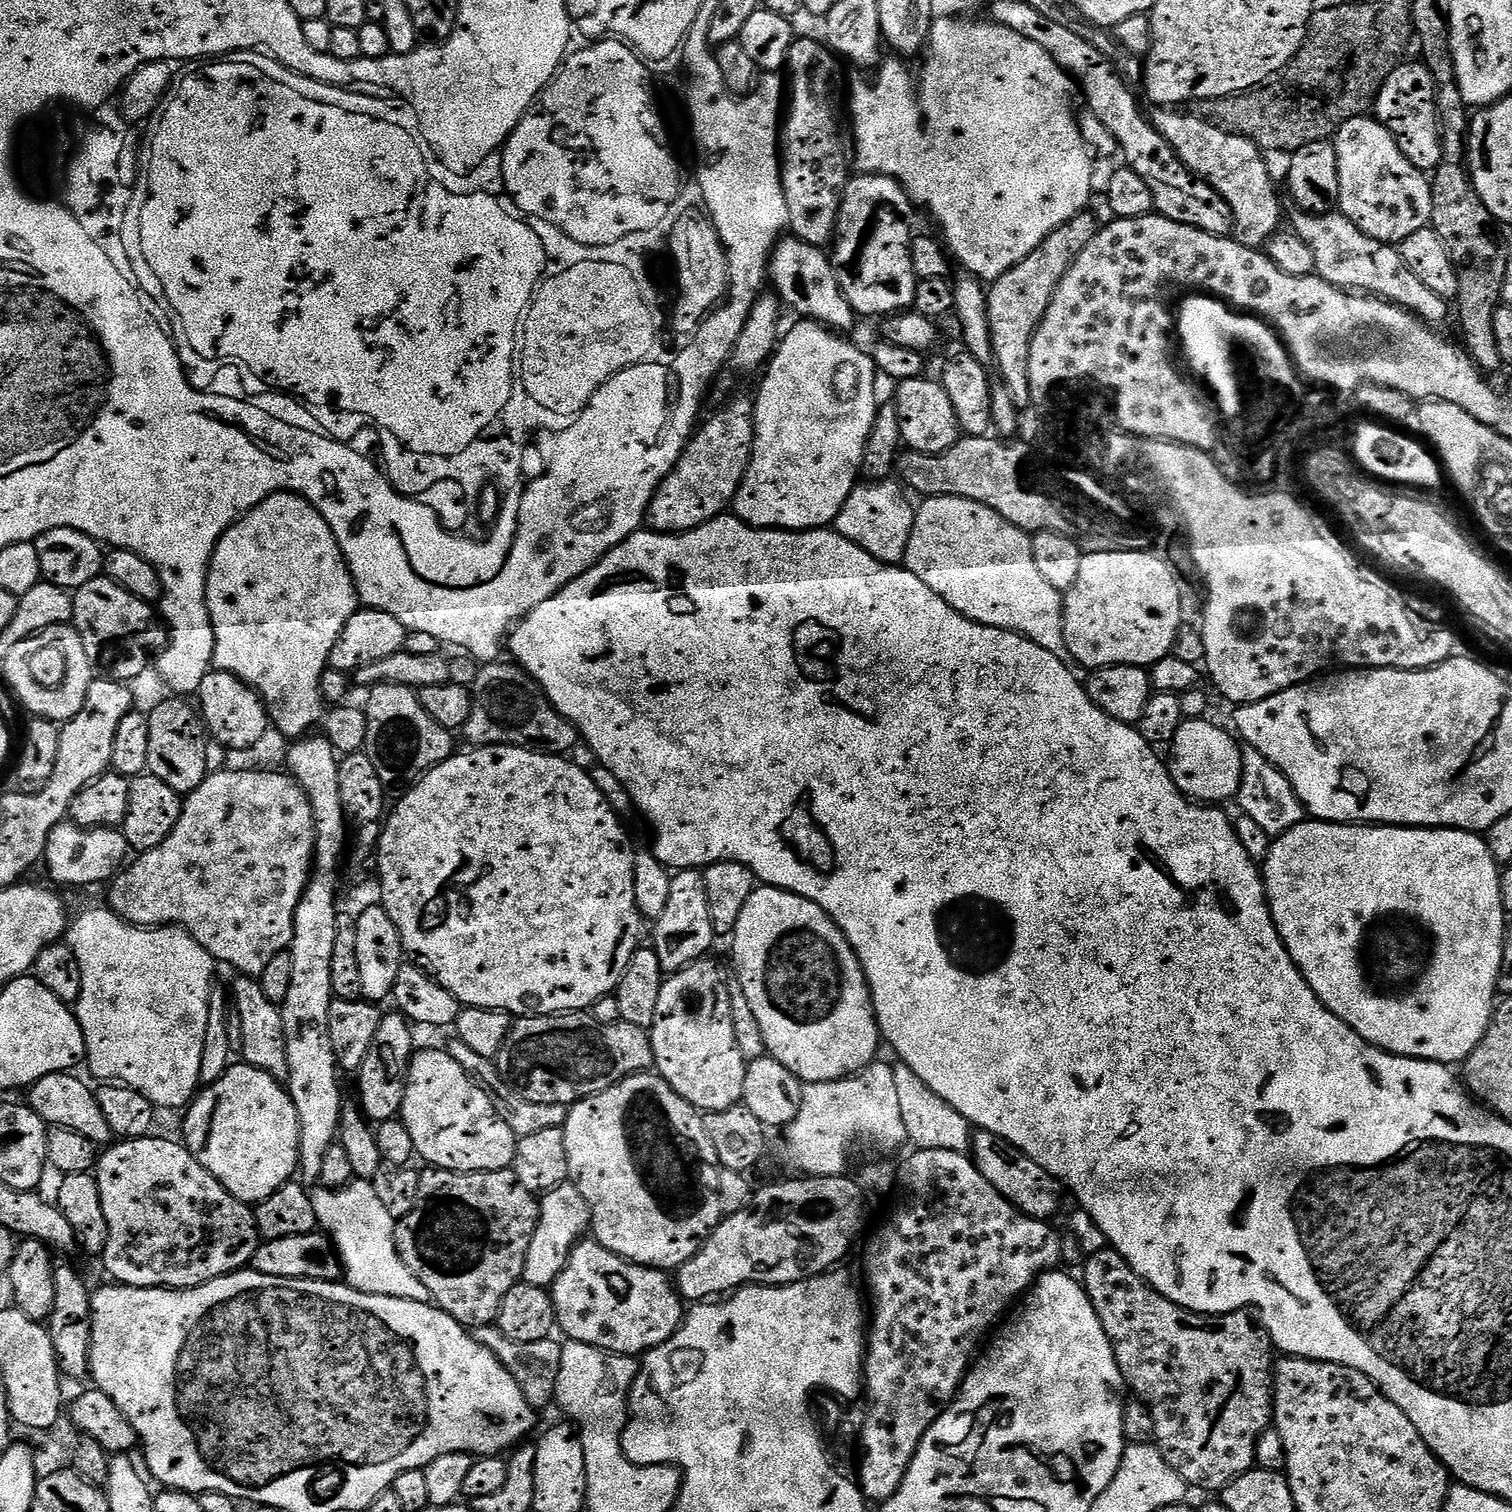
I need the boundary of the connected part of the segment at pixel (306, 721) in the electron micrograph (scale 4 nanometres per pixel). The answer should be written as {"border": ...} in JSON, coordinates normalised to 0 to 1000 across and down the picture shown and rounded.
{"border":[[[181,325],[177,327],[176,330],[173,331],[171,335],[168,335],[167,336],[163,337],[161,341],[157,343],[155,347],[151,347],[151,350],[149,352],[146,353],[146,358],[143,359],[142,362],[140,364],[140,371],[139,372],[139,374],[138,375],[136,379],[136,383],[135,384],[135,399],[136,400],[136,403],[139,406],[139,409],[140,409],[140,423],[142,424],[140,427],[140,435],[142,439],[142,441],[147,444],[151,444],[152,446],[155,446],[158,448],[159,450],[163,450],[166,455],[169,456],[171,458],[172,461],[175,463],[175,465],[177,467],[177,476],[181,479],[182,483],[183,481],[186,484],[188,487],[193,487],[192,488],[198,488],[202,485],[206,485],[207,483],[206,481],[209,478],[211,478],[212,476],[214,474],[214,470],[216,470],[216,466],[212,460],[212,444],[208,443],[208,444],[201,444],[201,439],[209,439],[212,438],[213,433],[216,433],[218,430],[221,430],[221,425],[224,425],[224,419],[226,419],[226,414],[229,414],[229,411],[231,409],[236,403],[237,401],[237,395],[235,394],[235,385],[233,384],[233,380],[231,380],[231,377],[230,376],[230,372],[228,371],[228,367],[226,366],[226,364],[225,363],[225,358],[221,356],[221,353],[220,353],[220,348],[216,345],[216,343],[212,340],[212,338],[209,337],[205,331],[201,330],[200,328],[195,326],[195,325]]]}

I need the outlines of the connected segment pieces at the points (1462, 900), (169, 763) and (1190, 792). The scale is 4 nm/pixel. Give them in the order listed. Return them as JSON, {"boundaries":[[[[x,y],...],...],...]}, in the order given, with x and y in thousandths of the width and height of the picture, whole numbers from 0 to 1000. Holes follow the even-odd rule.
{"boundaries":[[[[870,541],[843,554],[838,567],[835,570],[836,591],[839,595],[841,609],[853,634],[864,647],[866,655],[869,655],[874,663],[882,671],[888,673],[890,679],[895,680],[904,690],[923,698],[933,698],[935,701],[948,701],[956,705],[963,705],[970,701],[987,677],[988,665],[991,661],[992,640],[995,636],[996,616],[992,577],[993,575],[984,562],[983,555],[967,548],[879,545]]],[[[112,462],[107,464],[101,471],[97,472],[99,478],[99,501],[98,502],[98,511],[107,515],[112,522],[120,525],[127,524],[139,513],[138,508],[138,492],[139,487],[135,481],[134,476],[129,468],[124,466],[122,462]]],[[[799,475],[784,476],[774,493],[775,517],[782,526],[797,533],[807,533],[818,526],[822,511],[821,493],[814,483],[801,479]],[[818,492],[818,493],[817,493]]]]}

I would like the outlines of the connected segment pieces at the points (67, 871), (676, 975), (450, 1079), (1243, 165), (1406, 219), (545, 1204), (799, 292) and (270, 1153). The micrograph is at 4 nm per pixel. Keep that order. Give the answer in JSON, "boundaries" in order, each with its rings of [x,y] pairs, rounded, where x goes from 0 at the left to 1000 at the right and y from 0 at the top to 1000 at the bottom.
{"boundaries":[[[[47,544],[36,546],[29,563],[32,577],[40,585],[66,585],[68,582],[73,583],[83,573],[85,566],[86,562],[81,550],[76,548],[55,548]]],[[[471,634],[460,635],[450,643],[445,643],[440,647],[438,657],[435,657],[435,671],[433,671],[430,685],[434,700],[433,708],[454,730],[468,737],[485,733],[491,728],[495,704],[491,697],[488,697],[488,689],[485,689],[485,673],[483,671],[481,648]]],[[[283,693],[281,696],[276,695],[273,698],[271,705],[270,706],[270,715],[269,716],[269,724],[267,728],[265,732],[264,740],[269,745],[269,747],[271,749],[271,752],[273,753],[273,758],[274,764],[278,767],[280,767],[281,771],[285,771],[286,773],[292,775],[326,775],[327,774],[332,774],[333,772],[339,772],[339,767],[341,763],[342,751],[337,747],[337,745],[335,745],[335,742],[331,738],[331,733],[323,726],[322,722],[317,719],[317,716],[313,712],[310,712],[308,708],[306,708],[306,705],[303,705],[303,702],[300,702],[300,700],[296,694],[291,696],[288,693]]],[[[772,70],[765,71],[764,73],[761,77],[762,84],[771,91],[776,102],[779,102],[780,106],[788,113],[792,120],[800,122],[813,136],[816,157],[825,164],[835,165],[848,151],[847,130],[839,114],[837,101],[829,93],[812,87],[795,77],[782,77],[780,75],[782,73]]],[[[903,75],[893,78],[884,85],[885,102],[885,139],[901,155],[915,161],[926,162],[933,155],[945,150],[947,147],[947,120],[925,97],[913,80]]],[[[378,782],[372,782],[363,788],[359,789],[356,796],[357,807],[354,810],[353,819],[351,821],[351,827],[348,829],[346,849],[364,853],[369,843],[372,843],[379,824],[387,819],[392,809],[392,804],[388,798],[388,792],[382,790],[382,787]]],[[[519,155],[514,159],[513,163],[508,171],[508,183],[509,188],[513,190],[513,195],[521,203],[522,201],[527,206],[527,210],[539,212],[540,214],[556,221],[563,220],[563,217],[567,214],[567,210],[563,206],[560,194],[557,194],[554,189],[550,169],[546,165],[536,163],[527,156]]],[[[161,702],[154,703],[151,710],[144,713],[144,716],[137,718],[127,729],[124,731],[124,735],[121,756],[128,763],[128,766],[131,766],[134,771],[136,771],[136,774],[139,774],[139,776],[142,776],[142,779],[147,782],[149,787],[161,796],[172,796],[179,792],[181,787],[191,782],[196,777],[198,772],[197,734],[194,734],[194,729],[190,726],[190,719],[179,710]]]]}

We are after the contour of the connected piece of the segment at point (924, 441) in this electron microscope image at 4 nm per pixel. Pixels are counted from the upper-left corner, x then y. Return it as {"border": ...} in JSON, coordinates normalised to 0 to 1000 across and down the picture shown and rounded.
{"border":[[[611,249],[598,250],[592,255],[593,273],[594,274],[594,284],[596,292],[603,298],[609,299],[613,302],[620,302],[628,298],[633,291],[636,290],[635,280],[631,274],[631,269],[628,269],[628,263],[622,255],[621,251],[614,251]]]}

